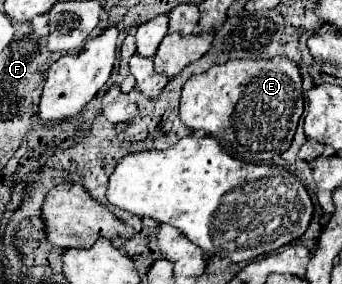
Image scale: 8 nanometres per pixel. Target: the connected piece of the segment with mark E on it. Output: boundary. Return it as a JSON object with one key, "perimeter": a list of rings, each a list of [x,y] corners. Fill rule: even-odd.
{"perimeter":[[[283,56],[269,60],[229,60],[213,66],[209,72],[191,76],[185,82],[179,102],[179,118],[187,128],[205,130],[237,160],[263,164],[289,148],[301,114],[301,74]]]}

